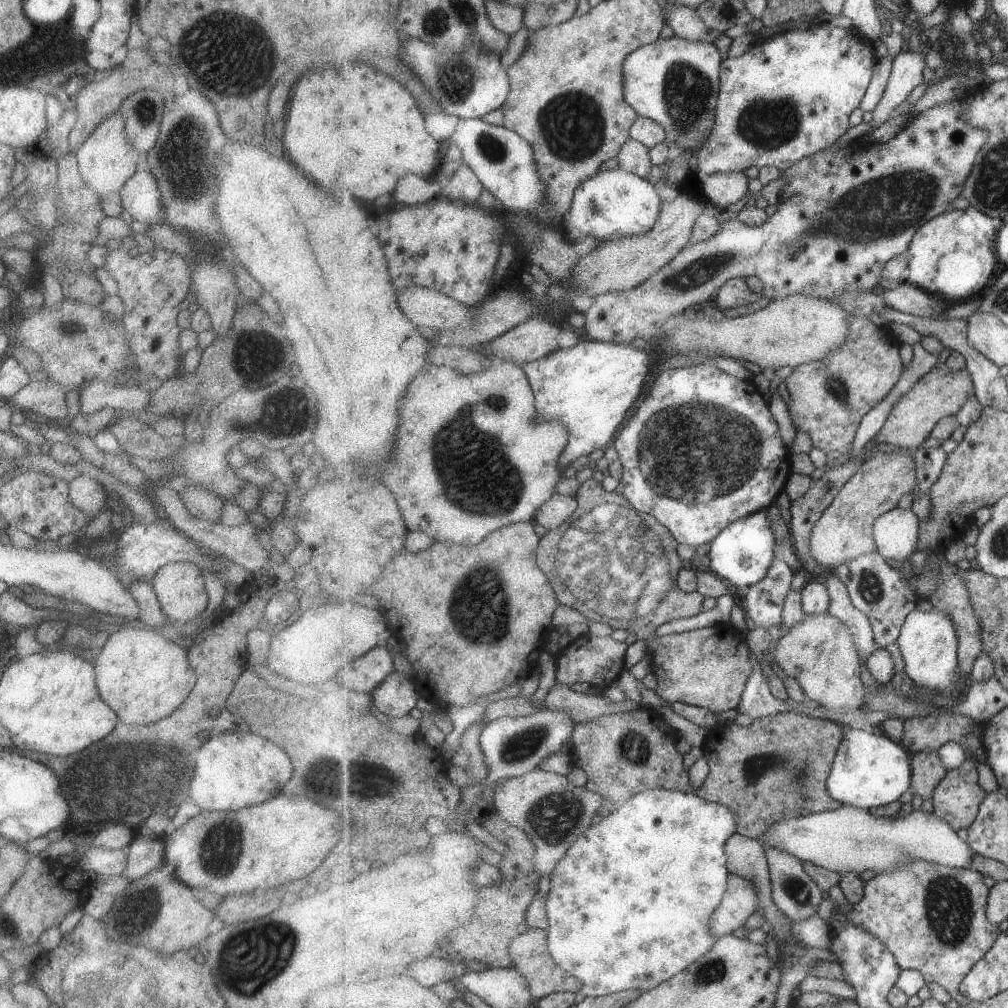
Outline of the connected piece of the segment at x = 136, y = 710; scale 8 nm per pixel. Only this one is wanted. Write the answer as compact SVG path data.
M147 626L111 633L93 662L99 696L127 724L149 724L165 718L187 698L196 681L186 651Z

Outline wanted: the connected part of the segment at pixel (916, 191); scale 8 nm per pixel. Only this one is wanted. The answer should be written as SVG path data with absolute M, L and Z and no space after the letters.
M953 97L951 100L943 102L938 106L934 106L918 114L914 113L911 124L907 124L905 130L901 130L895 138L891 138L886 143L878 144L877 142L869 141L867 143L852 143L846 146L829 146L827 149L819 150L815 154L805 156L795 166L791 166L791 168L787 168L787 170L782 172L780 178L783 180L783 187L781 188L777 201L779 210L773 216L770 216L765 224L752 227L741 225L740 222L733 220L721 222L718 231L712 237L696 243L689 242L669 264L665 264L657 274L653 274L643 284L631 290L621 291L620 293L617 290L613 290L593 298L586 306L585 312L583 312L585 326L580 335L587 339L596 340L597 342L610 342L622 345L627 344L631 340L635 340L635 338L641 338L641 340L663 338L669 332L669 329L675 326L674 323L671 323L673 321L672 316L683 314L687 308L690 306L693 307L695 304L713 302L718 290L728 280L737 277L748 278L749 276L756 276L757 278L761 278L765 286L763 295L773 299L789 298L789 296L805 294L805 296L833 300L835 296L841 296L845 292L871 292L873 288L879 286L879 280L883 279L883 269L887 265L887 262L893 260L895 256L906 254L913 238L916 237L917 231L936 216L947 212L947 208L953 204L953 200L957 200L963 194L963 190L965 190L963 184L967 182L967 178L969 178L969 174L973 170L977 152L983 148L989 138L989 131L971 126L967 122L967 118L965 118L965 108L963 106L965 106L964 98Z

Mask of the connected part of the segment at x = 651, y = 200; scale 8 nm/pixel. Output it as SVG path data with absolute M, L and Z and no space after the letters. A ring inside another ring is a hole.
M621 168L603 170L575 190L566 227L574 234L593 236L602 241L647 234L657 224L664 201L656 185L638 174Z

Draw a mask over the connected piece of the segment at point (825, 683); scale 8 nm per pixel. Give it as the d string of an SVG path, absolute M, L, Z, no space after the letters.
M806 614L803 622L786 631L777 646L765 652L767 664L777 664L795 679L819 706L834 712L854 712L863 706L865 688L861 682L861 656L849 626L833 614Z

